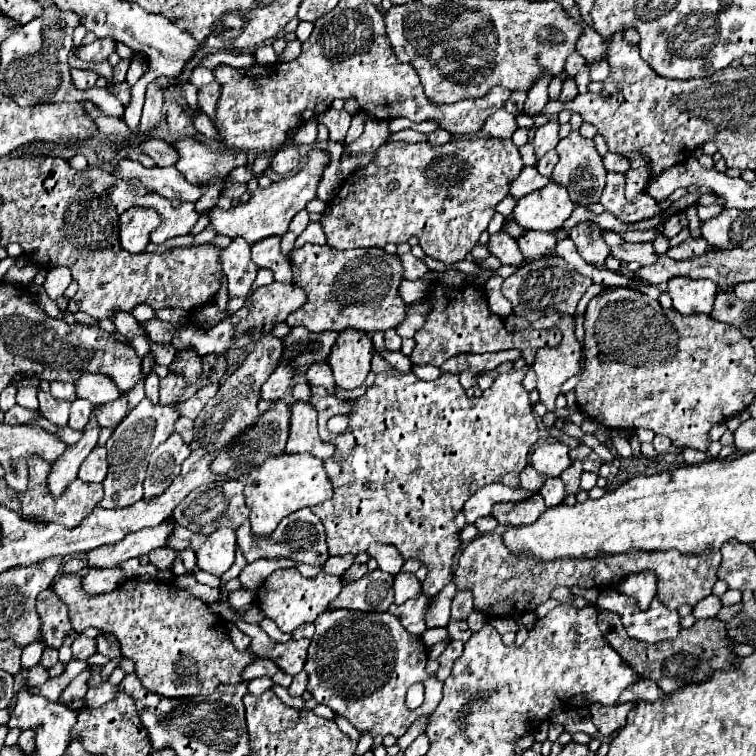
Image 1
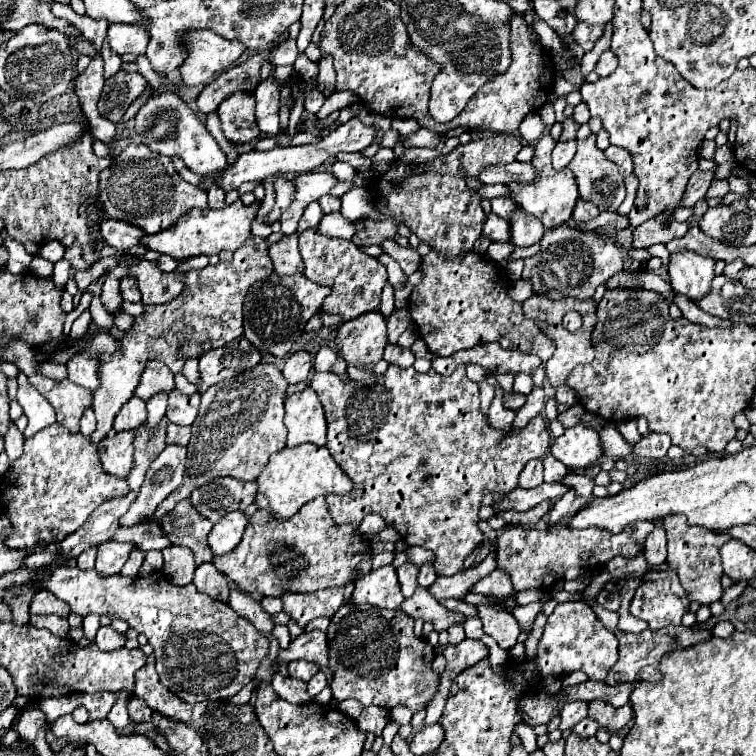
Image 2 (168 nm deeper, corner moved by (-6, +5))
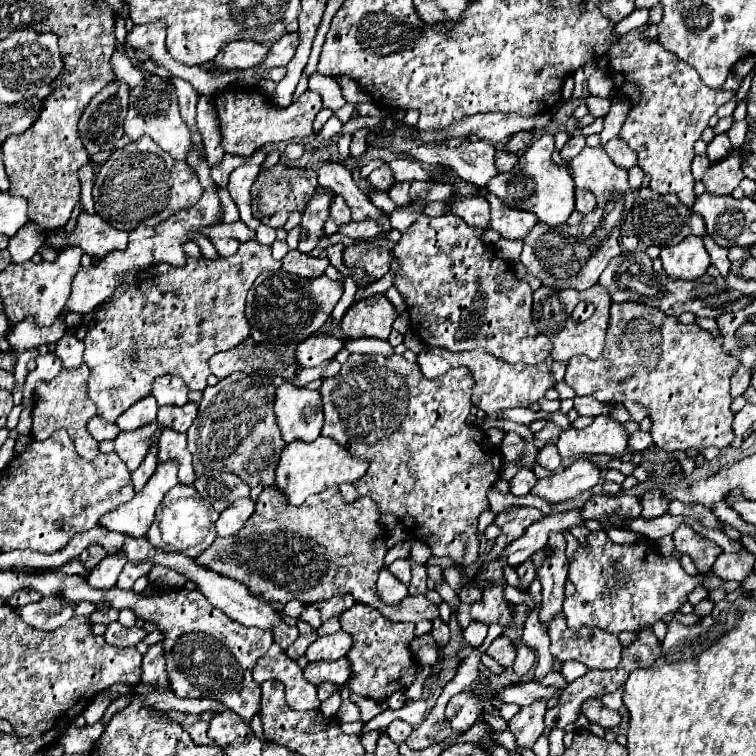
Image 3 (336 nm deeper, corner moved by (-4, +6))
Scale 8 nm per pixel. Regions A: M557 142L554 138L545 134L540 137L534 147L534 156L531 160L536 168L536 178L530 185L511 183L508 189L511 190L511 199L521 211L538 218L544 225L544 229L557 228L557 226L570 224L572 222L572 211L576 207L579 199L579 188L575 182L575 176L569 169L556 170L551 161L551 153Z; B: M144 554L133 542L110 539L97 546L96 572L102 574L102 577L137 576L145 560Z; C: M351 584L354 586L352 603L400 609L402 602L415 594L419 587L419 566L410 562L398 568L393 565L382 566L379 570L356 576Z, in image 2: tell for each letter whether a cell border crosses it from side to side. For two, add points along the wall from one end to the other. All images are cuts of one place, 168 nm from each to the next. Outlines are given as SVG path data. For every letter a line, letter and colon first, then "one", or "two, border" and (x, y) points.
A: one
B: two, border (138, 549), (127, 558), (119, 570), (119, 574)
C: two, border (397, 568), (395, 570), (396, 576), (404, 599)

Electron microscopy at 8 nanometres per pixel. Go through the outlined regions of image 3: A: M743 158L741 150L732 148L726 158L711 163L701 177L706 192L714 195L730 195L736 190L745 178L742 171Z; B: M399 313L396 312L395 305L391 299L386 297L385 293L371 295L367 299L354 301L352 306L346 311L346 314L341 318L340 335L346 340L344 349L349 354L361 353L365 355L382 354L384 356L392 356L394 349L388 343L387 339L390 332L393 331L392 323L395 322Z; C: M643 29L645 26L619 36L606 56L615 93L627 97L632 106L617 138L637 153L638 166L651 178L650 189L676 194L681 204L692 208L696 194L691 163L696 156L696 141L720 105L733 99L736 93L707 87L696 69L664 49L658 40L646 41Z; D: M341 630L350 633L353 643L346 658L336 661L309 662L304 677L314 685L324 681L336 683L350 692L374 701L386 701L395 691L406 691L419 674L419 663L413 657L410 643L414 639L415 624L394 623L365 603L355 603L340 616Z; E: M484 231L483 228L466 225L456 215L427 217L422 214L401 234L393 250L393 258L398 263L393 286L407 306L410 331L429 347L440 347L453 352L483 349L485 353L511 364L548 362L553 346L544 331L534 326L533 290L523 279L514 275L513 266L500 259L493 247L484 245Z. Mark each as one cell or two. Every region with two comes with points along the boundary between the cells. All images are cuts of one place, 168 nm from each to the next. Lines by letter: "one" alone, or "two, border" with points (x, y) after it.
A: one
B: two, border (346, 340), (348, 338), (360, 337), (384, 338), (386, 340)
C: one
D: two, border (347, 657), (351, 675), (344, 683), (344, 686)
E: one

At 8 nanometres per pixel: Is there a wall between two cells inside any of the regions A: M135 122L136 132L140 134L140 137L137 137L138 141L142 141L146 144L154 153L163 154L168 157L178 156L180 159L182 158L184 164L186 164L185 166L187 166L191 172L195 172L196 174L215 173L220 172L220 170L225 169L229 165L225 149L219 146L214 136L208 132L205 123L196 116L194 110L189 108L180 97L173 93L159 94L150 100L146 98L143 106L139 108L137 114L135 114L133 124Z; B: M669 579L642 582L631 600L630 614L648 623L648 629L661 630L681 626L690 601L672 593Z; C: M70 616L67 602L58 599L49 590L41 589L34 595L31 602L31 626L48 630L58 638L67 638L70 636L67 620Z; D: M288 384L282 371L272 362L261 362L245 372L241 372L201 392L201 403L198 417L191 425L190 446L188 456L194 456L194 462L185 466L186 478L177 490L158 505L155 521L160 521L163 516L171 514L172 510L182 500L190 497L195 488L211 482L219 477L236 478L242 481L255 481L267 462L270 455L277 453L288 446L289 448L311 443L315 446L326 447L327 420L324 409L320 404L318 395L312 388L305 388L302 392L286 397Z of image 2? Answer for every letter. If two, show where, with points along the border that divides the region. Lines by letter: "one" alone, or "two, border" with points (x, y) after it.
A: one
B: one
C: two, border (31, 613), (55, 613), (66, 619)
D: two, border (285, 396), (283, 400), (284, 415), (282, 421), (286, 429), (287, 445)

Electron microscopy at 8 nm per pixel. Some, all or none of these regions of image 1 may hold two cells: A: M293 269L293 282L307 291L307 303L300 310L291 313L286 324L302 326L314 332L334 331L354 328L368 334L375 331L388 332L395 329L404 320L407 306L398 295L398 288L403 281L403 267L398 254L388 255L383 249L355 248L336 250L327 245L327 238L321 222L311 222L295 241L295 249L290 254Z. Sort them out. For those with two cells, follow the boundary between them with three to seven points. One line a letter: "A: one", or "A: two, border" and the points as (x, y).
A: two, border (326, 244), (304, 243), (295, 248)

